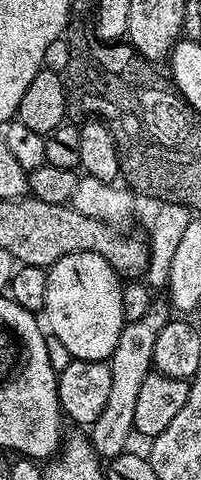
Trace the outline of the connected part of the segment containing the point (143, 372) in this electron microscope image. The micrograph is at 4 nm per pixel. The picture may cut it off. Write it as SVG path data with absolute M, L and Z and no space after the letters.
M151 301L148 312L144 312L140 320L126 322L120 332L120 340L116 340L116 348L109 356L108 365L112 372L111 394L108 395L108 404L104 404L104 412L100 412L100 420L96 420L88 430L90 445L98 453L99 459L109 460L123 454L127 449L126 441L130 434L135 433L136 400L140 396L144 380L152 373L156 336L160 336L160 328L164 328L164 324L172 318L171 307L163 302Z

